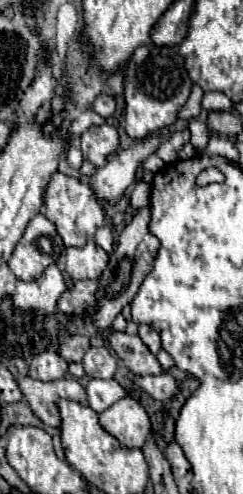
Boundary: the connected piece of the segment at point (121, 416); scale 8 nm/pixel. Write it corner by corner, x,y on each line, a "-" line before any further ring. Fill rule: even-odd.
124,397
102,411
100,425
130,449
142,449
150,433
150,417
146,415
146,409
132,397

